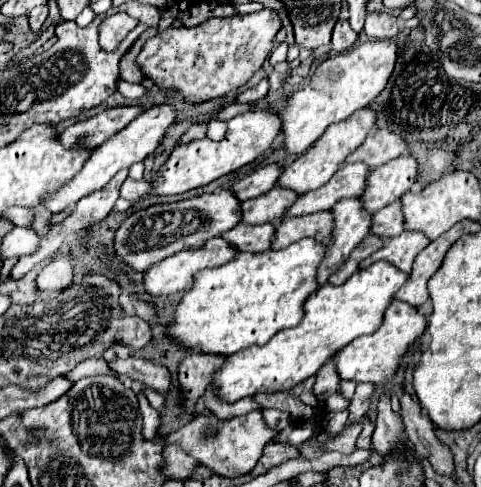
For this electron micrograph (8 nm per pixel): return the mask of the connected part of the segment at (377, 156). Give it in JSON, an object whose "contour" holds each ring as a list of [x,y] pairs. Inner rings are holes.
{"contour":[[[372,130],[366,140],[344,162],[364,162],[370,170],[398,158],[406,150],[406,142],[398,140],[394,132]]]}

